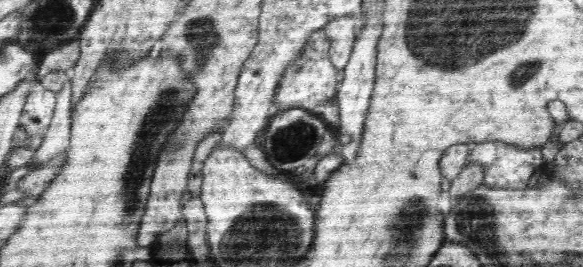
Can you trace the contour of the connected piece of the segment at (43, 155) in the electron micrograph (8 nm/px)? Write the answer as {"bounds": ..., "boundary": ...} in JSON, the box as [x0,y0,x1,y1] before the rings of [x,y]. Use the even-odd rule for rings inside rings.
{"bounds":[27,85,71,167],"boundary":[[[65,85],[63,91],[57,95],[55,117],[51,121],[45,139],[42,139],[43,145],[39,146],[27,166],[40,167],[49,163],[53,157],[61,155],[65,147],[69,147],[69,129],[71,129],[71,87]]]}

